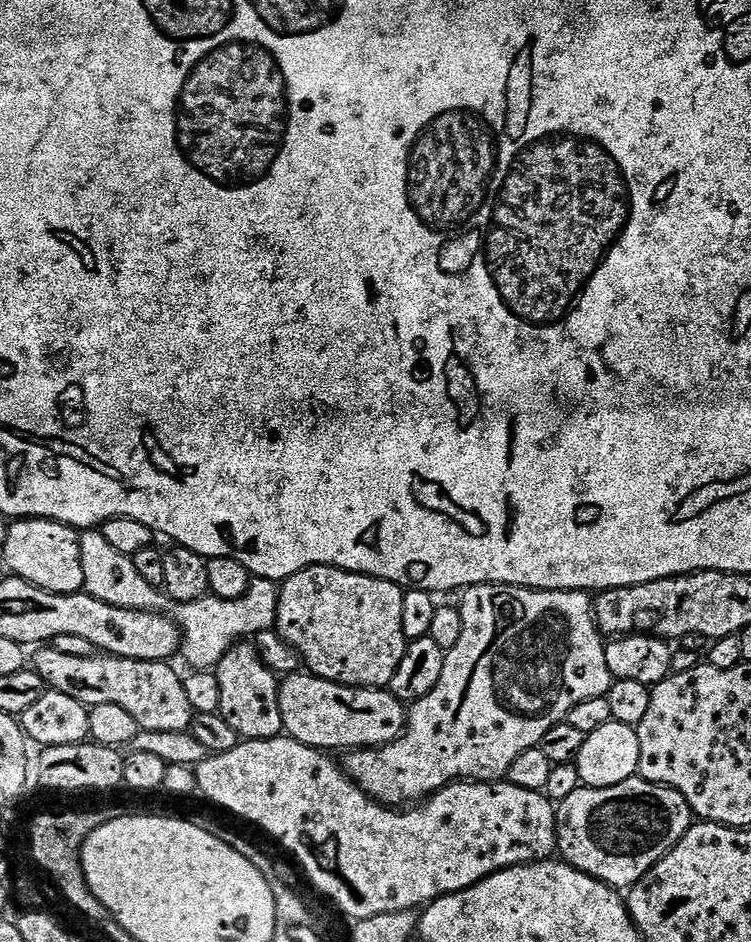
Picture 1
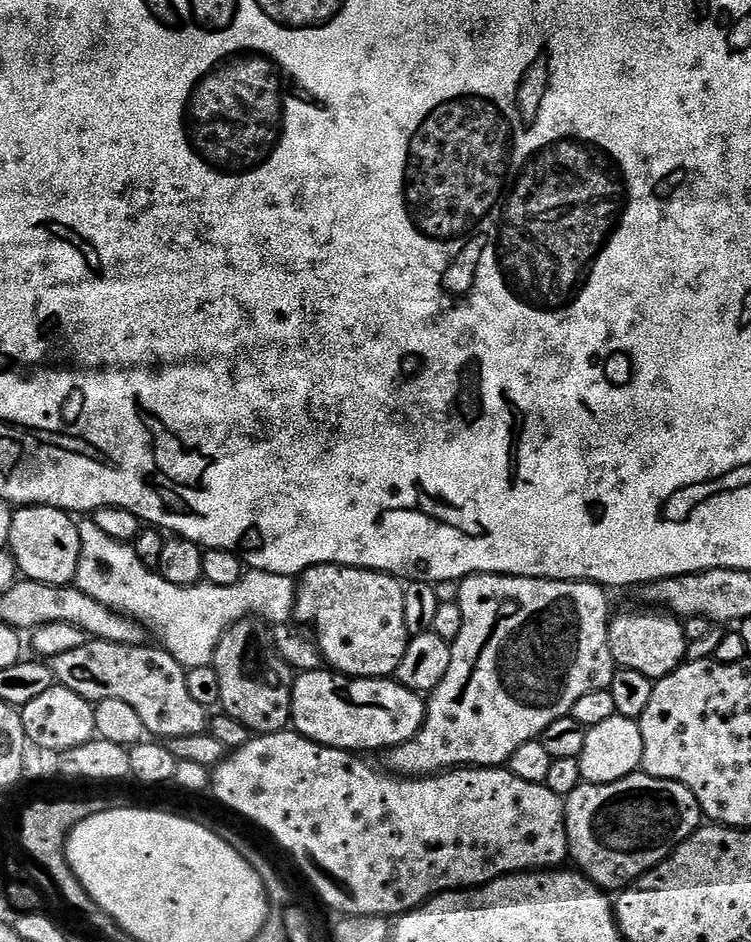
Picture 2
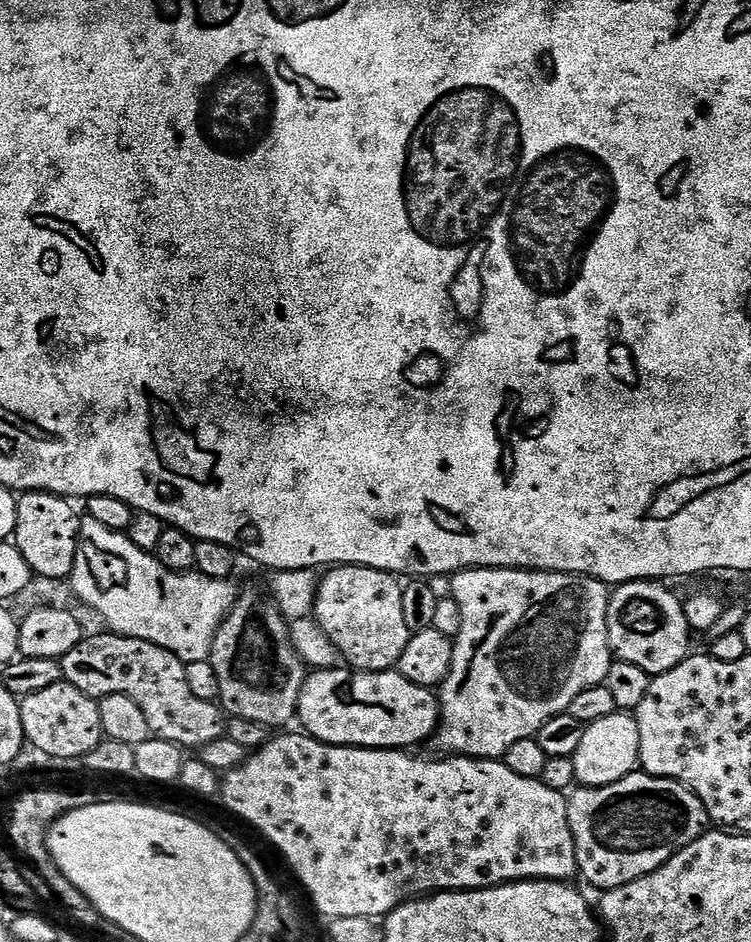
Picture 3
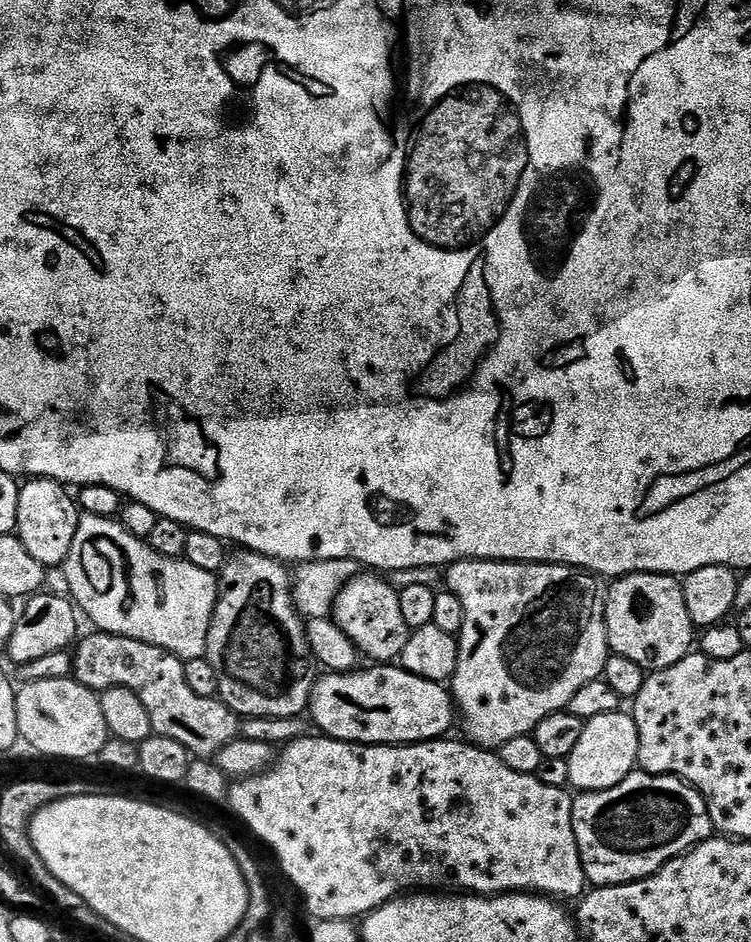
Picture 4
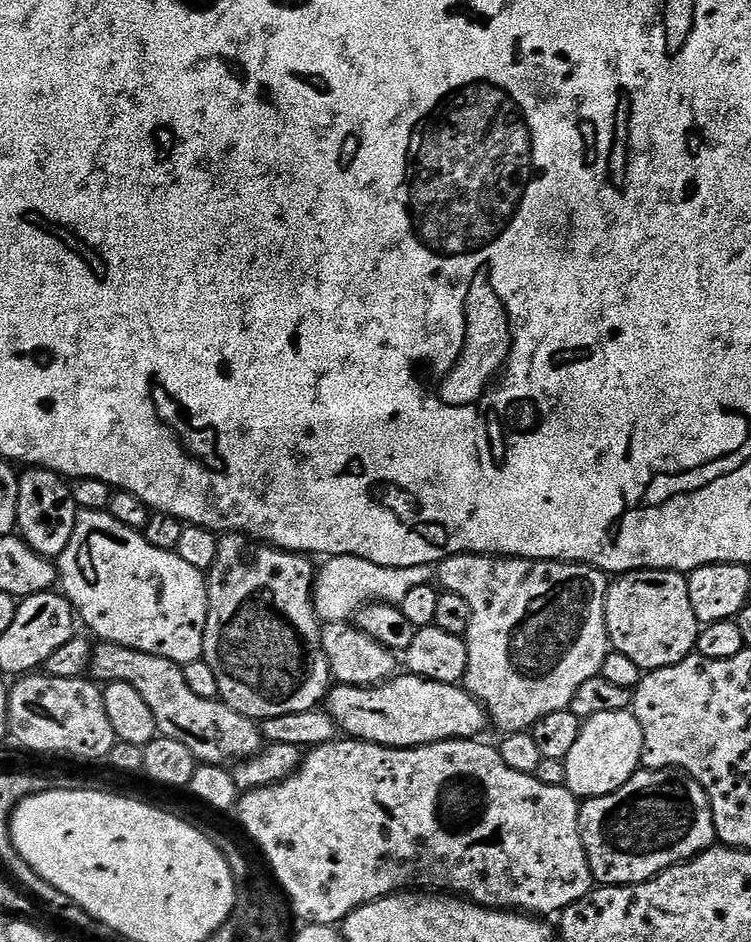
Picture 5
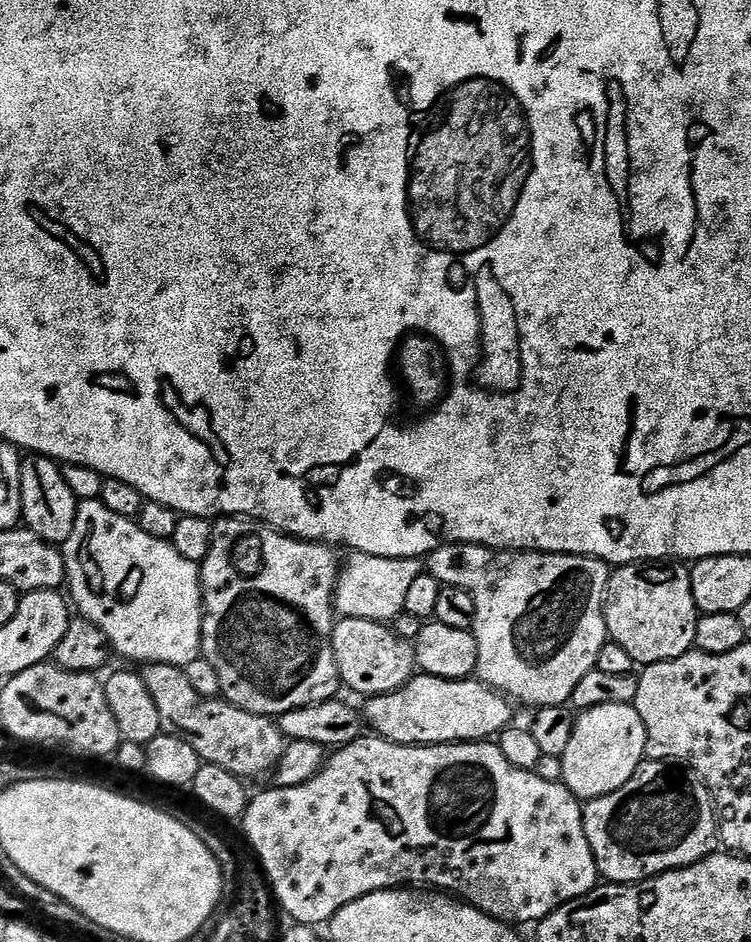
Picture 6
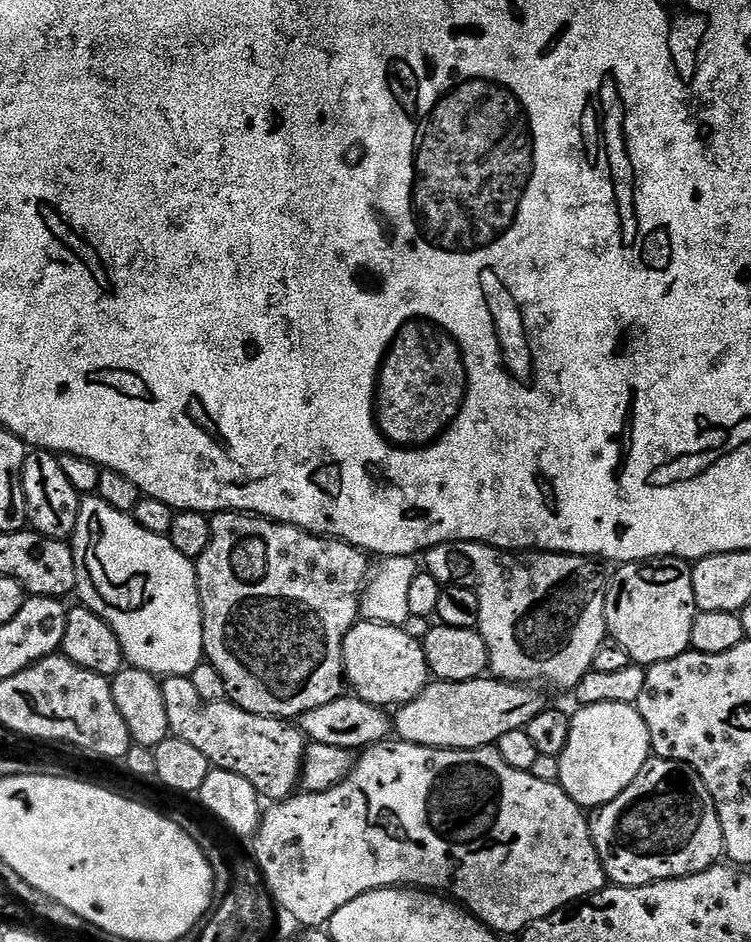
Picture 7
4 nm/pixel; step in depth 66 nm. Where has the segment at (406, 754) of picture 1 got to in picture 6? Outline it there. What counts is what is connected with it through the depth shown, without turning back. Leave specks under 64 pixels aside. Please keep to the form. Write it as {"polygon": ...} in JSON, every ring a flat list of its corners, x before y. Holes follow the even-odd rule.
{"polygon":[[443,544,427,557,426,568,442,586,461,588,474,598,474,626,471,633,476,637,478,646,475,675,480,683,487,688,496,689,501,696,507,696,509,701,517,705,525,704,532,708,531,710,567,705,574,694,574,686,578,686,578,682,582,682,586,674,593,672,598,662,598,654,602,654,602,646,609,643,608,627,604,621,604,595,610,568,604,561,595,560,593,556,562,556,559,552,497,552,491,548,483,548,480,544]]}

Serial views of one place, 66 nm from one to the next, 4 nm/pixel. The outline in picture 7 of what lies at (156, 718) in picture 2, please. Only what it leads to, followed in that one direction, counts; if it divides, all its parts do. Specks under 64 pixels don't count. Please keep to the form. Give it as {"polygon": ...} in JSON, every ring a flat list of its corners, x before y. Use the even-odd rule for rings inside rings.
{"polygon":[[165,676,160,689,162,702,166,702,169,733,206,754,212,768,242,774,268,802,286,800,297,791,306,737,295,723,279,716,250,714,229,699,206,702,194,690,191,676]]}

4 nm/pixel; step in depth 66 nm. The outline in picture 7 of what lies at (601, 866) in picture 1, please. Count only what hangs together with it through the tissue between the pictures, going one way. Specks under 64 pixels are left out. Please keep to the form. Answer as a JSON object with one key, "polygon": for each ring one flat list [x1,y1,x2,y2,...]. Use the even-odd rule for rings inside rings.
{"polygon":[[649,758,638,778,618,798,602,805,590,823,605,877,621,888,698,874,725,855,722,822,706,782,693,768,677,760]]}

